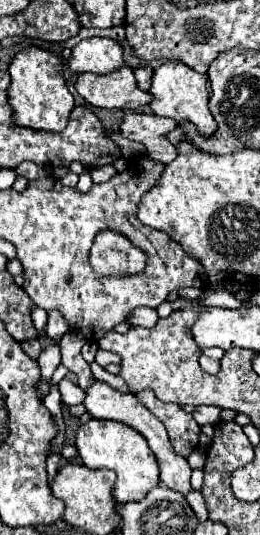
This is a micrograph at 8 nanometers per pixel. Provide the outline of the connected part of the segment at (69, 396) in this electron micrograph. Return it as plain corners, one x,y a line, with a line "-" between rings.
69,377
61,379
59,391
61,391
63,403
67,403
67,405
77,405
77,403
83,403
83,399
85,399
85,391
79,385
75,385

